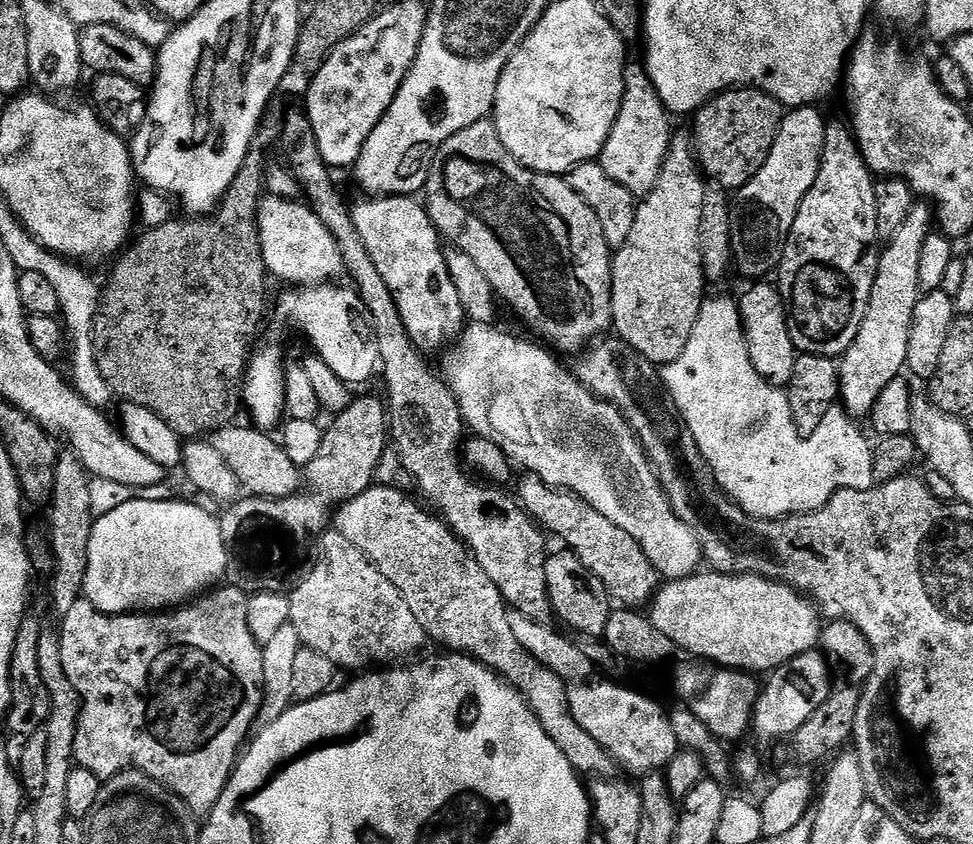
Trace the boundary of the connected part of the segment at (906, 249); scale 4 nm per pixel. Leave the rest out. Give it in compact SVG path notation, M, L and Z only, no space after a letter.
M920 202L913 203L906 222L902 222L902 226L891 233L892 241L889 244L887 241L886 247L881 251L874 294L870 298L866 318L854 342L847 345L845 352L848 353L845 354L844 360L839 361L840 394L849 413L871 413L882 390L886 390L893 378L905 371L904 364L909 363L912 327L916 318L916 307L922 295L922 252L933 231L931 210Z

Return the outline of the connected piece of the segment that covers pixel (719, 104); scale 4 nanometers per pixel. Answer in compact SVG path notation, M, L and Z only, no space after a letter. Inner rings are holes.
M733 86L713 96L695 115L699 151L702 156L704 151L705 161L724 171L730 183L743 185L766 162L785 115L786 108L760 86Z

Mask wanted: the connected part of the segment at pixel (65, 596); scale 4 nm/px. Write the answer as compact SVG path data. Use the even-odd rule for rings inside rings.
M65 455L56 467L56 487L52 503L52 548L56 551L56 574L52 580L52 600L57 613L63 614L82 599L90 554L90 540L94 515L91 504L93 477L84 461L75 455Z

